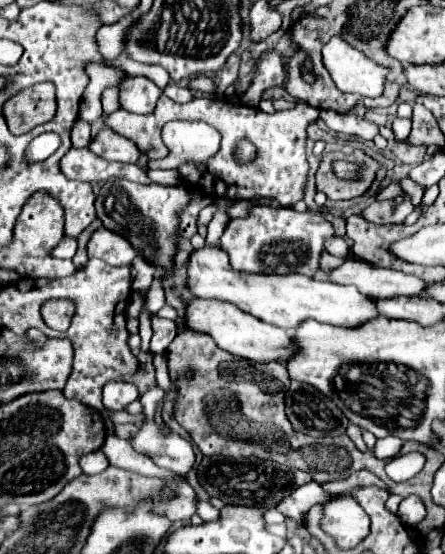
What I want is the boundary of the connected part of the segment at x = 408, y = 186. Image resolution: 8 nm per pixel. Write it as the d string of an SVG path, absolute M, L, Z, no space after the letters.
M406 177L400 181L404 193L410 196L412 204L416 207L421 203L426 188L416 184L410 178Z

